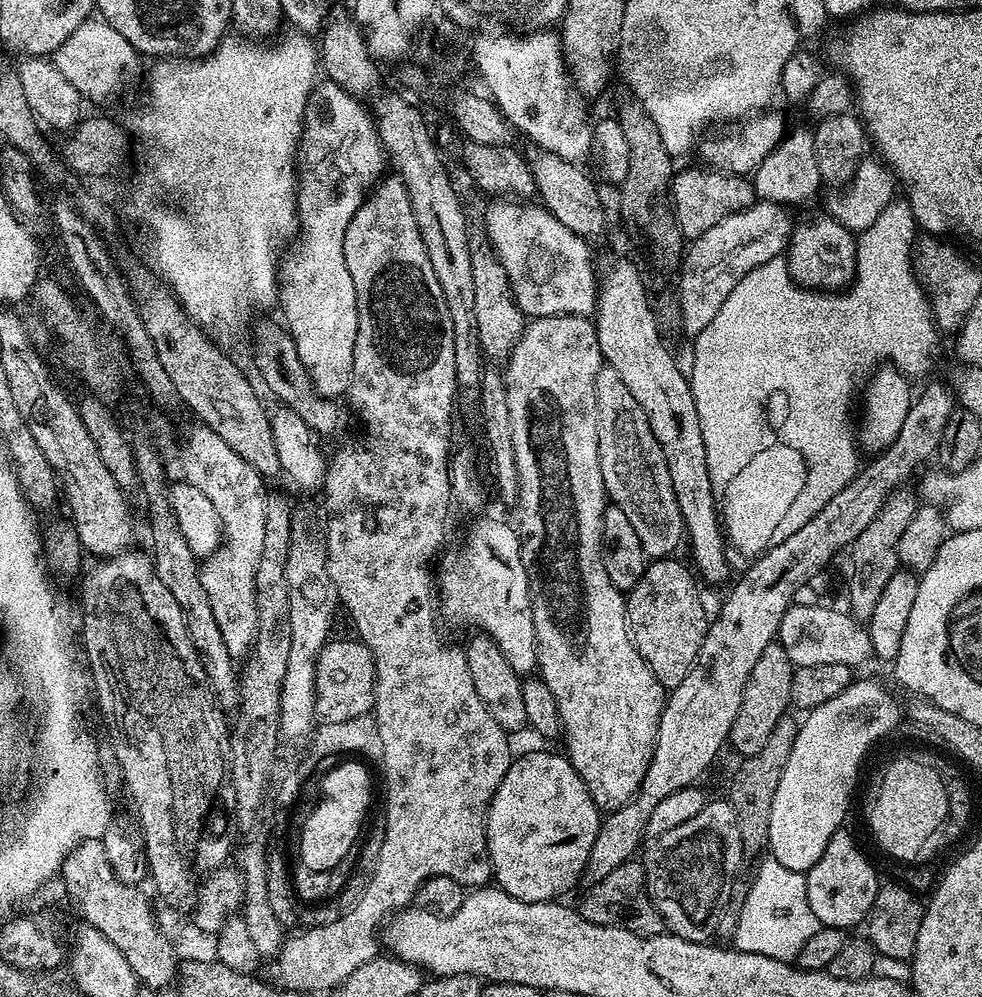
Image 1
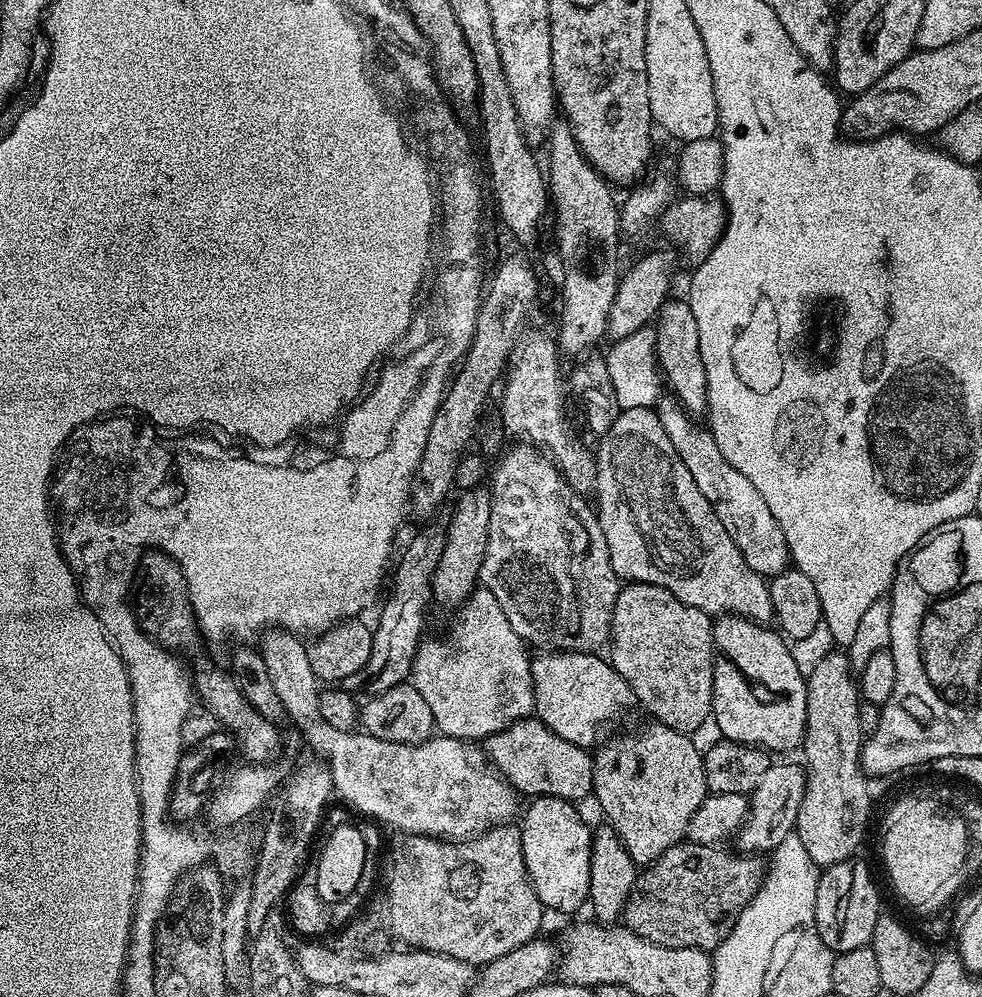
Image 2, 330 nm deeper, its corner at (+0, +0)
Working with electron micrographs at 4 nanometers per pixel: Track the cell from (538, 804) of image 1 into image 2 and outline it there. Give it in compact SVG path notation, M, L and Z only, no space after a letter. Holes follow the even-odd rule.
M537 796L531 801L528 809L523 809L522 820L519 825L522 854L526 862L528 877L532 879L534 890L549 913L576 912L580 907L589 903L588 891L590 890L590 854L592 853L593 829L588 828L586 821L580 817L580 812L575 803L553 796Z

